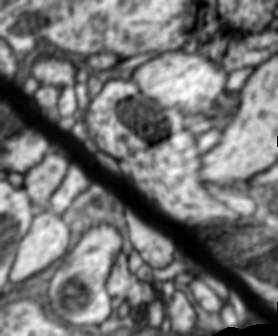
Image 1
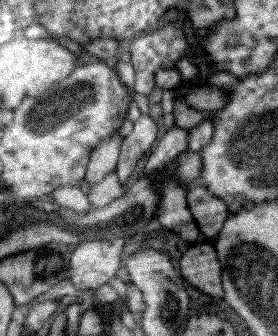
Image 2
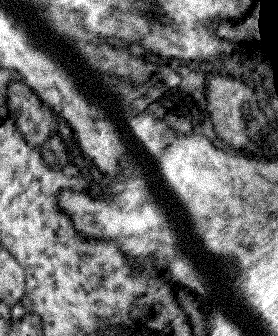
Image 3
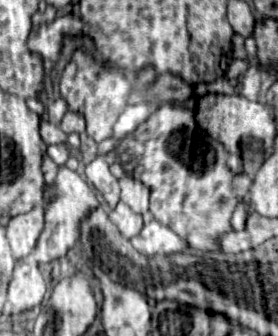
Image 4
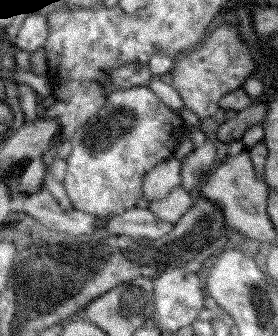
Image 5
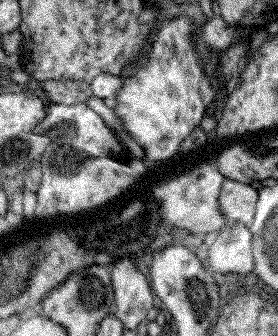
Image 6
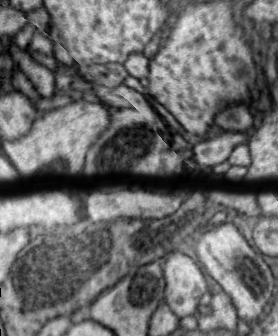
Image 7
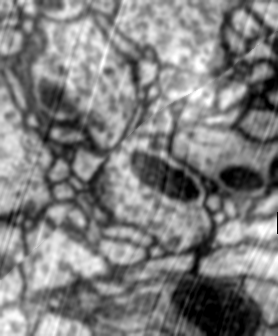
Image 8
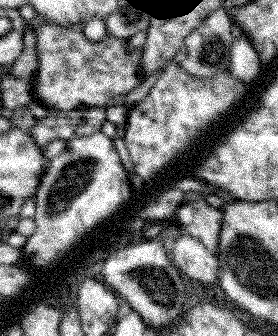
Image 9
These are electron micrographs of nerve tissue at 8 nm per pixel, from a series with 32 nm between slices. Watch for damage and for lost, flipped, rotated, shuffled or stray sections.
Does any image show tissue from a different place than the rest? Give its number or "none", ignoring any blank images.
3

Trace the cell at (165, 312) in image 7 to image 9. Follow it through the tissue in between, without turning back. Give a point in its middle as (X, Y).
(71, 332)

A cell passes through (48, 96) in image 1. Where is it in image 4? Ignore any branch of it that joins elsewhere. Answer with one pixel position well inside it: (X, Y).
(70, 124)

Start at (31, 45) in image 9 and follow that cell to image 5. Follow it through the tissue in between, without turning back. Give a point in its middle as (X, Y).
(39, 62)

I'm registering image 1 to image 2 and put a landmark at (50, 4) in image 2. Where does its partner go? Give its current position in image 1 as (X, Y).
(181, 17)

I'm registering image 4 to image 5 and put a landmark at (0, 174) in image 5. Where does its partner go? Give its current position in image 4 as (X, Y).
(273, 152)

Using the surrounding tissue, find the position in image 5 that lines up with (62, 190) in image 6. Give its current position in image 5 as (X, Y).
(92, 164)

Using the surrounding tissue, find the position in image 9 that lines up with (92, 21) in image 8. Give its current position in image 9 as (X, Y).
(169, 74)

